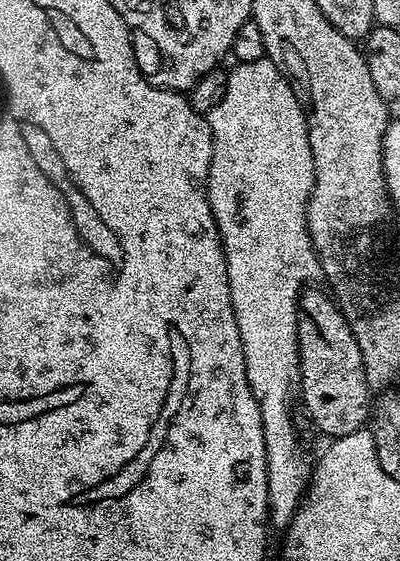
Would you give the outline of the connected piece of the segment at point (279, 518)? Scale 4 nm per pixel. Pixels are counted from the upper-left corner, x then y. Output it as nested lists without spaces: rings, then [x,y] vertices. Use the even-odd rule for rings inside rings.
[[[266,59],[253,63],[238,63],[227,74],[227,86],[225,87],[225,99],[213,107],[213,111],[206,114],[207,122],[211,128],[213,139],[213,155],[211,166],[207,172],[207,198],[211,204],[211,210],[215,216],[215,222],[219,228],[219,238],[223,244],[223,254],[227,264],[229,275],[229,291],[233,311],[237,319],[237,331],[241,335],[243,354],[245,355],[245,371],[249,379],[249,387],[253,391],[253,399],[257,399],[257,407],[261,411],[261,427],[265,435],[265,455],[267,456],[267,486],[269,487],[269,499],[267,500],[267,512],[272,526],[279,531],[286,530],[287,525],[293,519],[293,515],[299,510],[303,501],[303,494],[311,483],[313,472],[312,462],[307,462],[307,453],[299,446],[299,433],[295,430],[295,421],[291,418],[291,396],[296,396],[297,382],[299,379],[299,340],[297,339],[297,315],[299,314],[299,295],[308,283],[315,283],[321,277],[321,262],[319,254],[315,252],[309,227],[307,226],[307,204],[313,191],[315,182],[315,164],[313,163],[313,151],[309,147],[309,131],[307,130],[307,116],[303,113],[301,103],[293,91],[293,87],[285,79],[285,75],[272,61]]]

